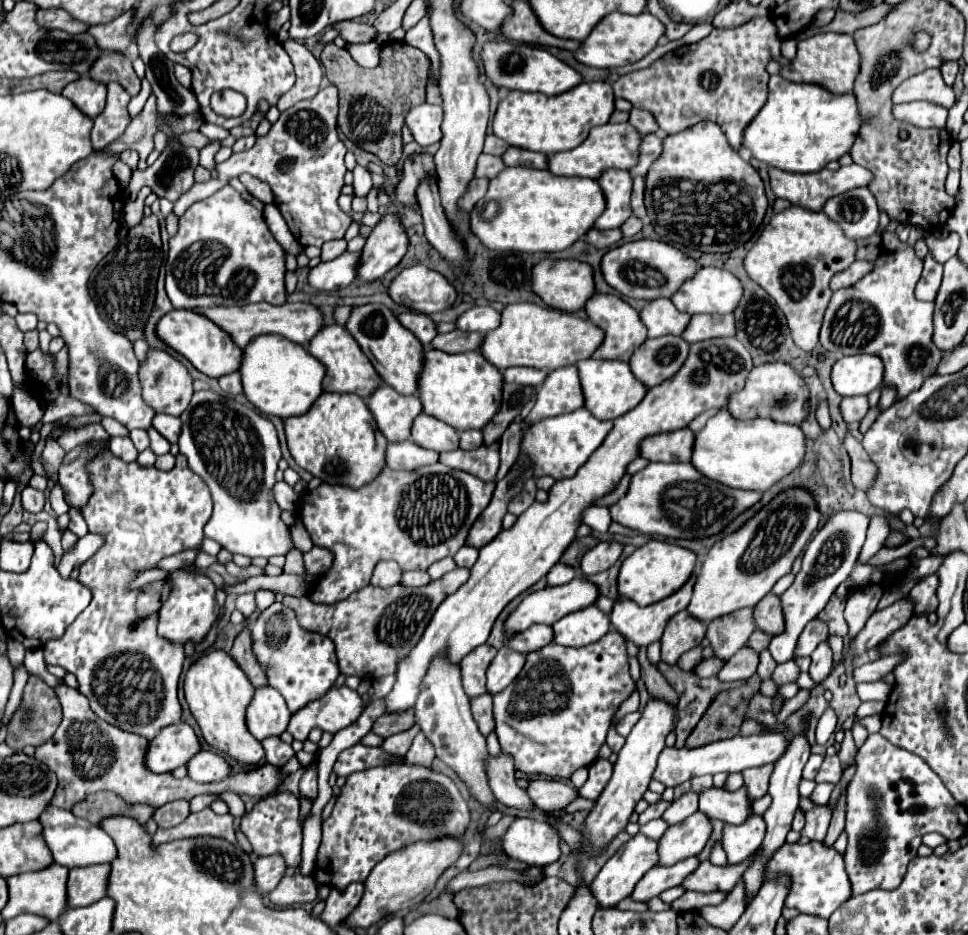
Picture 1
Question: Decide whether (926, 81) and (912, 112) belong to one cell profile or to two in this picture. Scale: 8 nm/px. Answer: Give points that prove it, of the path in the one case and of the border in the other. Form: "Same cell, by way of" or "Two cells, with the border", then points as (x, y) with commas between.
Two cells, with the border (893, 104), (911, 103), (914, 101), (929, 101), (933, 104), (941, 105), (942, 107), (945, 107), (949, 110)

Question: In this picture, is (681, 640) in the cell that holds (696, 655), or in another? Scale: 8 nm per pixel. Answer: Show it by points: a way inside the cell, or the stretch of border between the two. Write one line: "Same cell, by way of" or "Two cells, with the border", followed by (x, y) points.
Two cells, with the border (677, 664), (680, 655), (683, 655), (684, 653), (686, 653), (686, 651), (693, 649), (695, 646), (701, 646)

